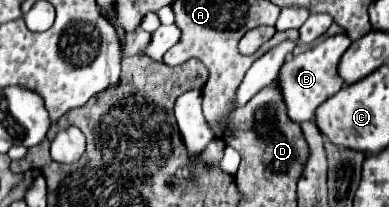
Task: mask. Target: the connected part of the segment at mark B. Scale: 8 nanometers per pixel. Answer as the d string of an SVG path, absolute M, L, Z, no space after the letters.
M337 34L337 36L329 36L325 38L321 44L313 46L311 50L297 54L291 62L285 62L279 78L281 78L281 90L283 90L283 98L287 104L287 112L289 118L295 122L305 122L311 120L315 116L315 110L333 94L337 94L343 88L343 78L337 72L337 64L341 60L341 56L345 54L345 50L349 48L351 40L347 34Z

